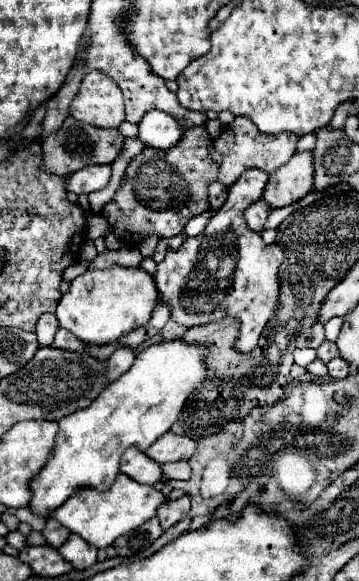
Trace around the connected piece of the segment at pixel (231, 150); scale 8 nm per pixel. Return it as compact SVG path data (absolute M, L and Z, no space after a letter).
M236 117L234 123L226 125L222 135L218 139L214 139L214 149L222 153L218 181L224 185L232 185L250 167L258 167L258 169L264 169L266 173L272 173L294 155L296 143L298 143L298 135L294 135L294 133L266 135L266 133L260 133L256 129L256 125L252 125L252 121L248 121L246 117Z

